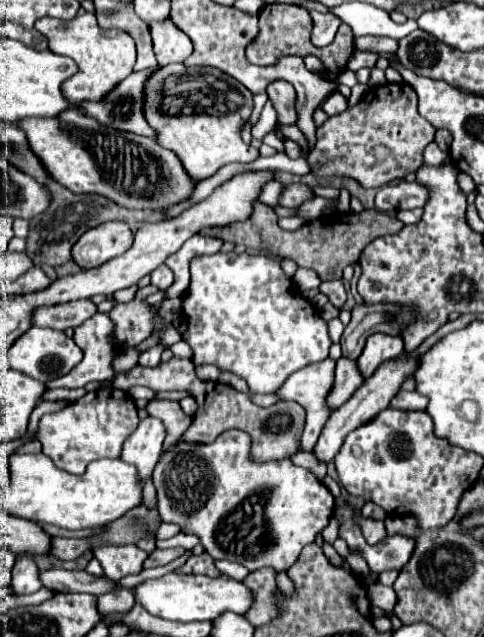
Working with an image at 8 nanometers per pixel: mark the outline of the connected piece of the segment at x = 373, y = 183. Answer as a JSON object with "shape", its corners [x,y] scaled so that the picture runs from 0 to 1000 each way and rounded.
{"shape":[[[793,130],[781,137],[764,137],[764,143],[748,152],[748,159],[731,168],[719,168],[711,177],[678,184],[678,190],[657,199],[657,221],[645,240],[636,243],[636,256],[645,262],[645,275],[653,278],[727,278],[748,294],[789,294],[810,281],[831,281],[843,272],[860,268],[872,259],[872,234],[897,221],[901,203],[864,181],[860,171],[864,149],[847,133],[810,133]]]}

